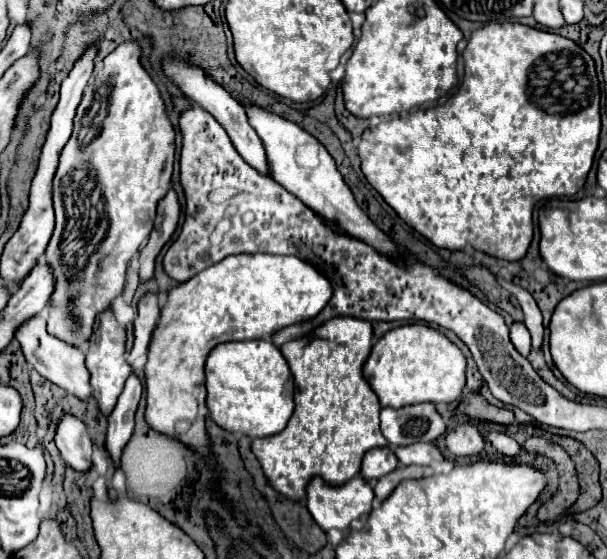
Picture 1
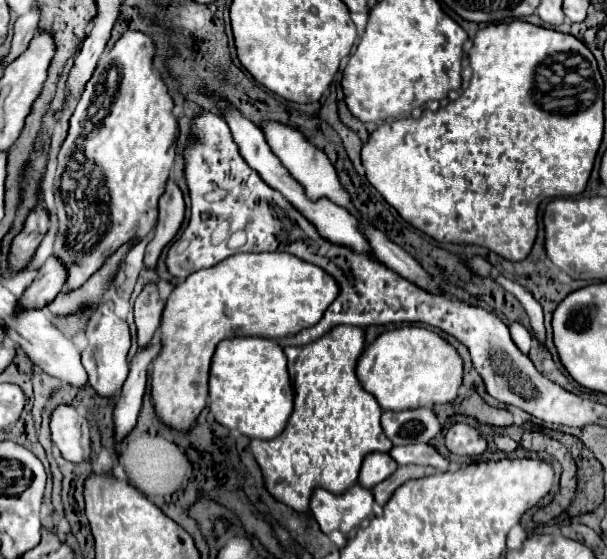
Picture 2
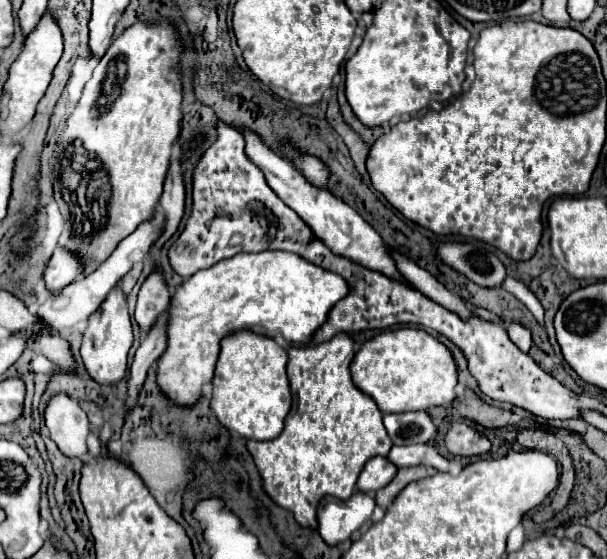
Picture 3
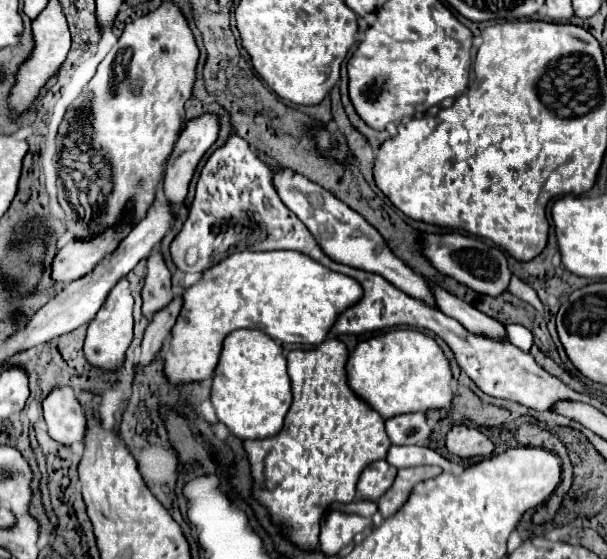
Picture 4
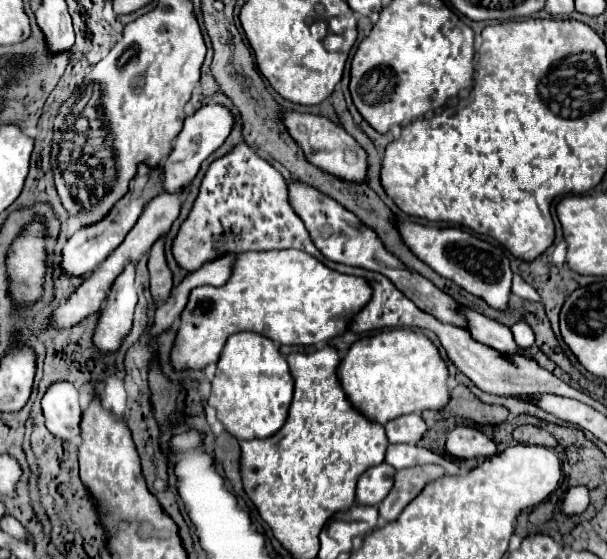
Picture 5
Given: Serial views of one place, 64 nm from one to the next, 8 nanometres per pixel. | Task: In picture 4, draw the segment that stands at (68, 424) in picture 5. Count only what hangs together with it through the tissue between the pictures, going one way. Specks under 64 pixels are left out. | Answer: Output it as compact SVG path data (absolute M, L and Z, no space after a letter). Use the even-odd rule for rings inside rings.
M70 386L54 388L44 400L44 420L50 438L70 448L82 448L86 436L86 414Z

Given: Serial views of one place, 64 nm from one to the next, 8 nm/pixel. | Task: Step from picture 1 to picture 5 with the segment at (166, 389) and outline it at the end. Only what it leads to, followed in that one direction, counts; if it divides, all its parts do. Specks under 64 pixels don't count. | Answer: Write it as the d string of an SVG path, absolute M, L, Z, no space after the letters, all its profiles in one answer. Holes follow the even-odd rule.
M268 250L268 252L244 252L236 254L232 264L232 274L228 282L220 288L214 286L200 286L190 292L188 304L180 314L180 326L176 332L176 340L170 352L170 362L174 372L184 370L198 370L204 372L208 364L218 362L218 356L224 348L224 342L230 334L252 330L258 332L274 342L288 344L288 346L312 346L318 342L328 342L332 336L342 334L348 326L348 320L364 308L370 300L372 288L364 278L340 274L330 270L310 254L302 250Z

